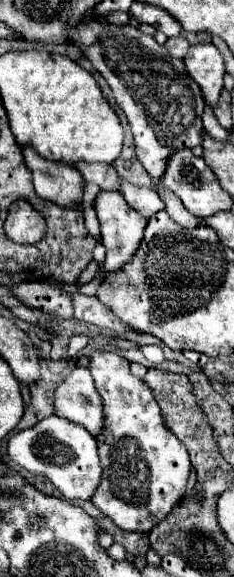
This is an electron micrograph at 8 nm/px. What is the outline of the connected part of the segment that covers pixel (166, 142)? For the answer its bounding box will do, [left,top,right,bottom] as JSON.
[70,19,204,179]

